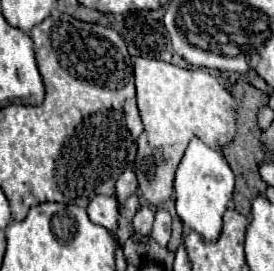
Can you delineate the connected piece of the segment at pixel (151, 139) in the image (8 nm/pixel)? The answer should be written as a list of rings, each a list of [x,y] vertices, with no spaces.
[[[136,57],[134,79],[138,109],[144,123],[136,157],[138,191],[148,203],[160,205],[174,193],[174,173],[192,137],[202,139],[212,149],[222,149],[234,139],[238,105],[208,69],[182,69],[172,63]]]

